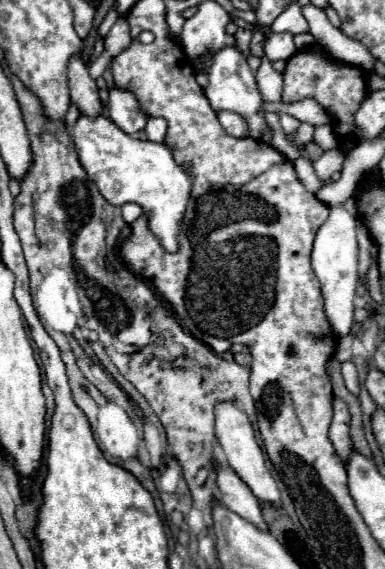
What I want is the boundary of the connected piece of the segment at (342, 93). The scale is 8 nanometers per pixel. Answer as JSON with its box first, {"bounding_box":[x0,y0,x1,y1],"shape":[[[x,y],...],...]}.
{"bounding_box":[282,48,368,144],"shape":[[[304,48],[304,52],[298,50],[292,58],[288,58],[282,76],[284,76],[284,94],[282,94],[284,102],[298,102],[304,98],[316,100],[330,114],[338,144],[356,144],[358,142],[354,114],[356,114],[356,108],[360,108],[360,104],[368,96],[366,72],[360,66],[330,60],[330,56],[324,50]]]}

